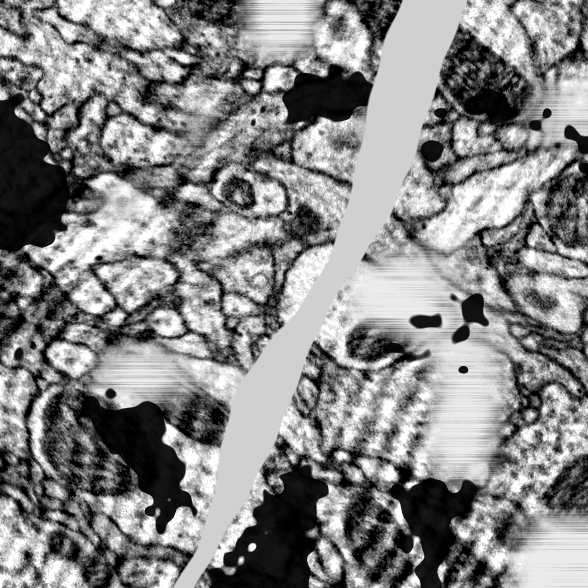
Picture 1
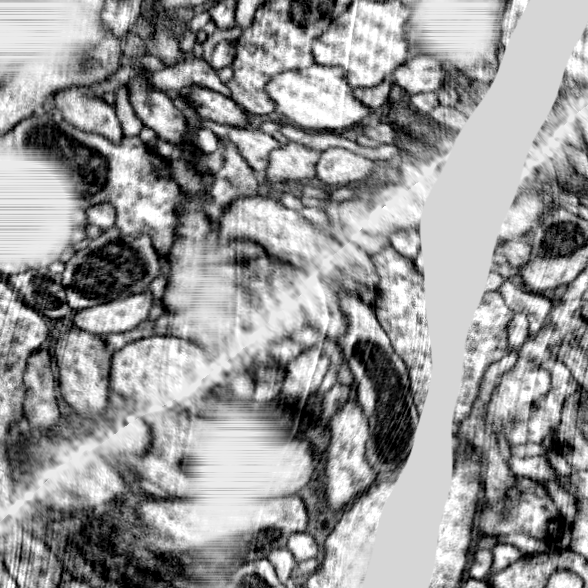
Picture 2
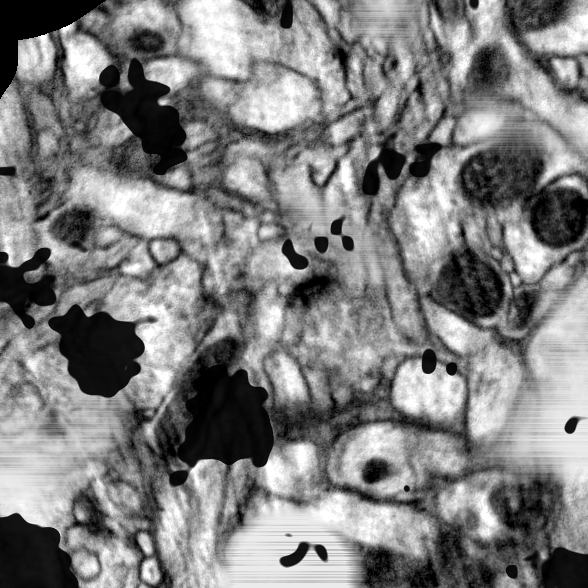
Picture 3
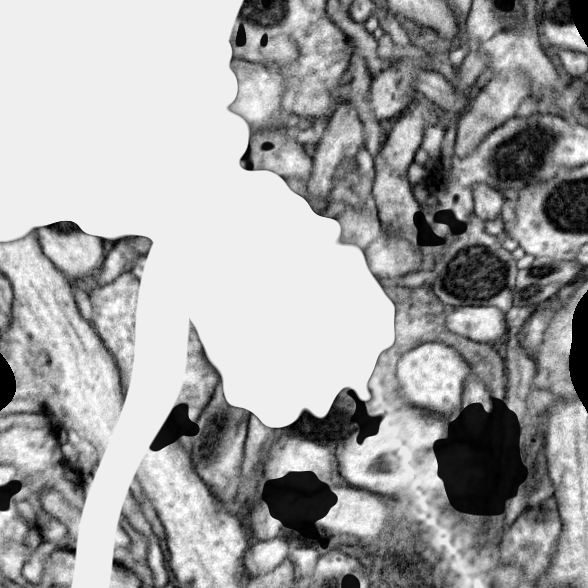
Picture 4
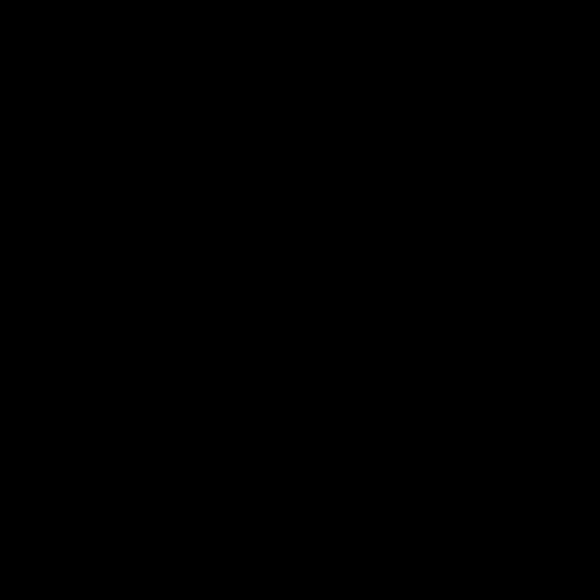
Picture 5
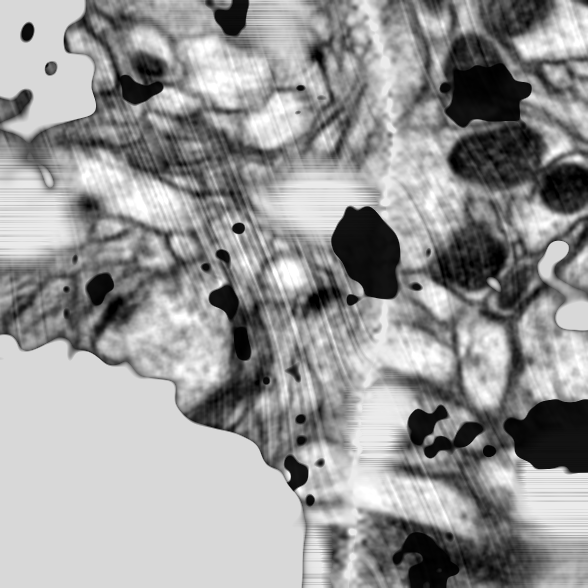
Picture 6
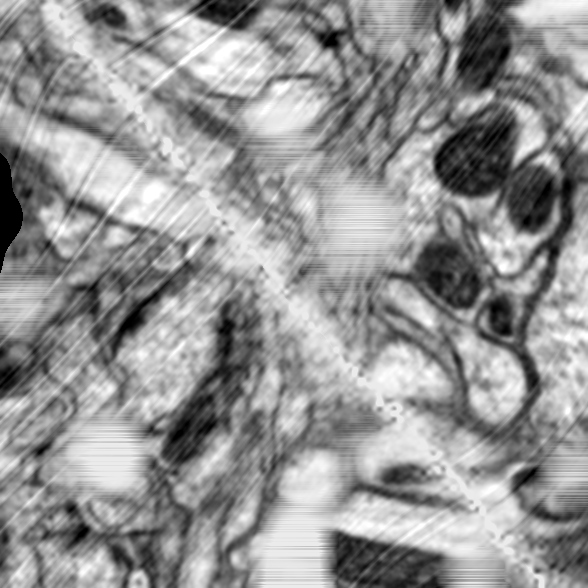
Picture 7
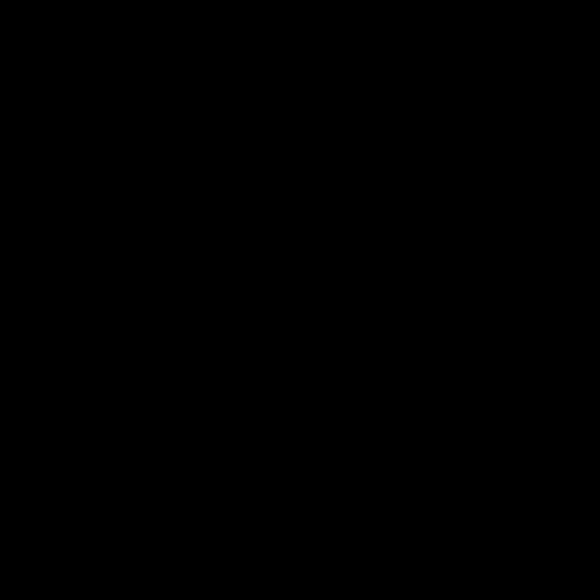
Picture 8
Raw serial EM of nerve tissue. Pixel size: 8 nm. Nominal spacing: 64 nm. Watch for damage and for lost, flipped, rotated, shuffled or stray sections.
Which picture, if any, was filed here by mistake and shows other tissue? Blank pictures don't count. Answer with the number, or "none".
1

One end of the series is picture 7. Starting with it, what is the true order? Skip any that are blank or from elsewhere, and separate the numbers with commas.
7, 6, 3, 2, 4

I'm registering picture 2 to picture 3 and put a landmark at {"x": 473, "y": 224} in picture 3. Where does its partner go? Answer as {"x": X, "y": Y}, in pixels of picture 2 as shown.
{"x": 101, "y": 218}

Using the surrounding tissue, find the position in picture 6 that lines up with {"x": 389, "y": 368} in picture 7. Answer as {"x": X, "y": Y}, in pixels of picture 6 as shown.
{"x": 393, "y": 346}

